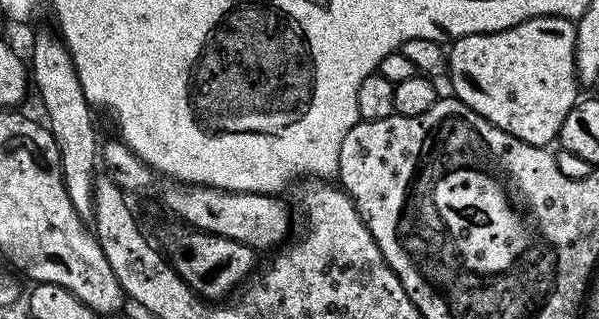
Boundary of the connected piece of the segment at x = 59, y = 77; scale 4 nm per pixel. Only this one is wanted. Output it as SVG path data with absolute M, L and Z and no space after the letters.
M42 32L35 38L30 60L28 56L28 72L32 77L33 87L34 84L38 87L38 96L46 111L44 120L58 147L57 167L68 190L68 198L76 214L90 218L94 214L94 167L97 169L100 164L100 139L94 133L94 116L90 113L93 112L92 106L86 101L86 95L80 86L74 59L62 43L61 35L51 32Z

